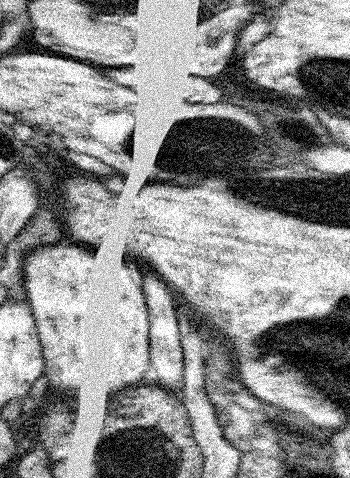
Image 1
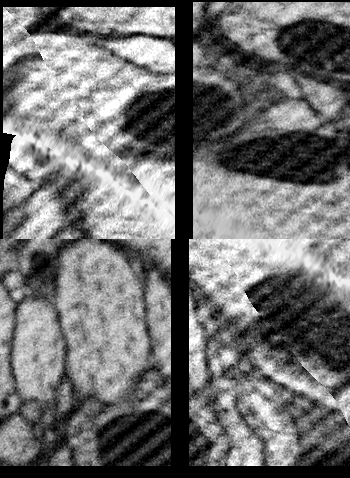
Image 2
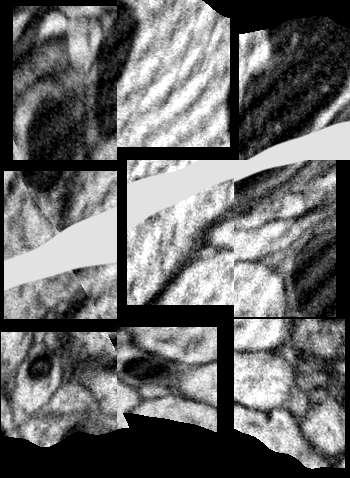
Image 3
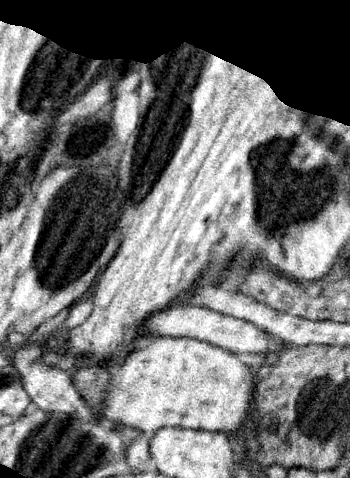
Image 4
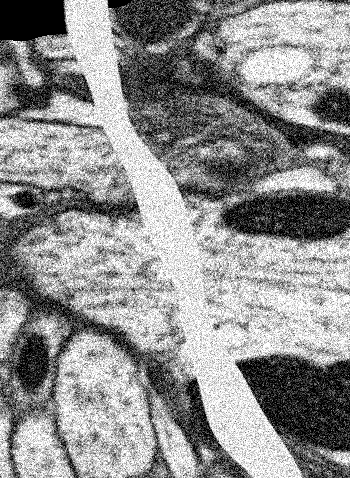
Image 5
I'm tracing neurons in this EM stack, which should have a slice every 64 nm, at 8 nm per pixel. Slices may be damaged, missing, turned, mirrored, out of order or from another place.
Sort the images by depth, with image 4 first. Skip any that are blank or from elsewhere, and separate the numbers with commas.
4, 1, 2, 3, 5

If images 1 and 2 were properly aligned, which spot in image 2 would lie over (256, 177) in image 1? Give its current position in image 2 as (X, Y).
(242, 142)

